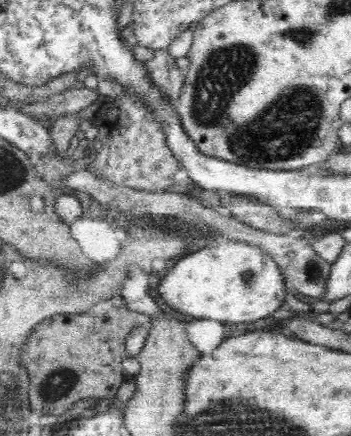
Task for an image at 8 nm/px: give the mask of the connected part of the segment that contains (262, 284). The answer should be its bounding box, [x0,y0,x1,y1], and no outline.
[158,239,288,325]

